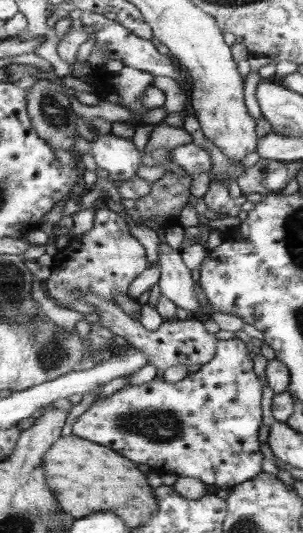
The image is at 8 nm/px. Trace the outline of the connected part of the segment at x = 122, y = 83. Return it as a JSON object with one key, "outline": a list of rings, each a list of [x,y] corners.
{"outline":[[[103,65],[91,69],[91,80],[86,82],[96,88],[97,93],[118,94],[118,100],[123,108],[127,108],[133,116],[140,116],[148,110],[142,103],[147,89],[154,84],[154,75],[131,67],[122,67],[117,74],[107,74]]]}

